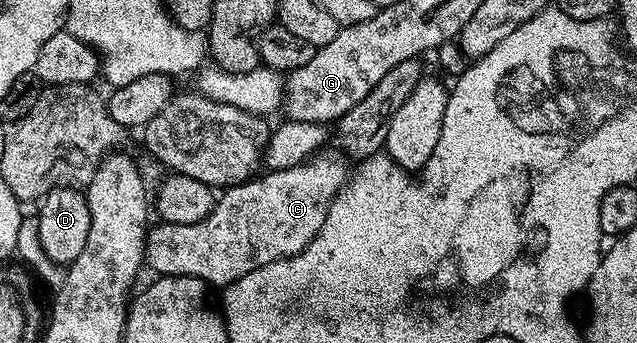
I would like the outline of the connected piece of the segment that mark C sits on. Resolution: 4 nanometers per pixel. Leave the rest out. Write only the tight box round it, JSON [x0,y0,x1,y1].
[145,154,350,287]

